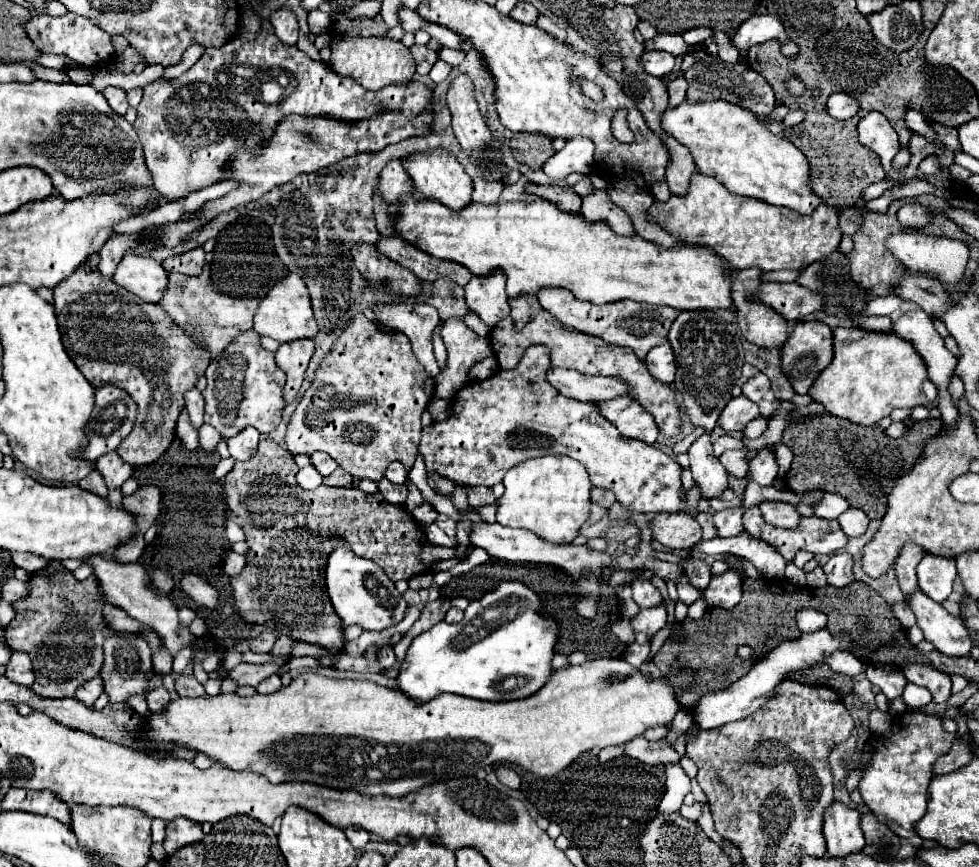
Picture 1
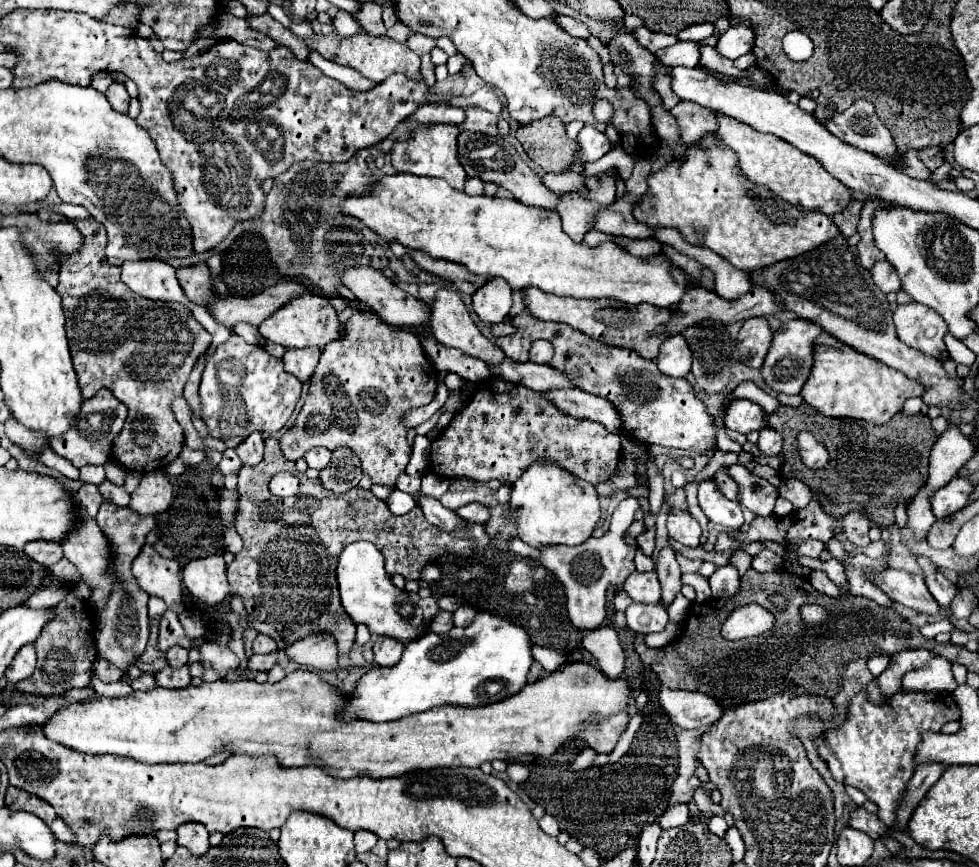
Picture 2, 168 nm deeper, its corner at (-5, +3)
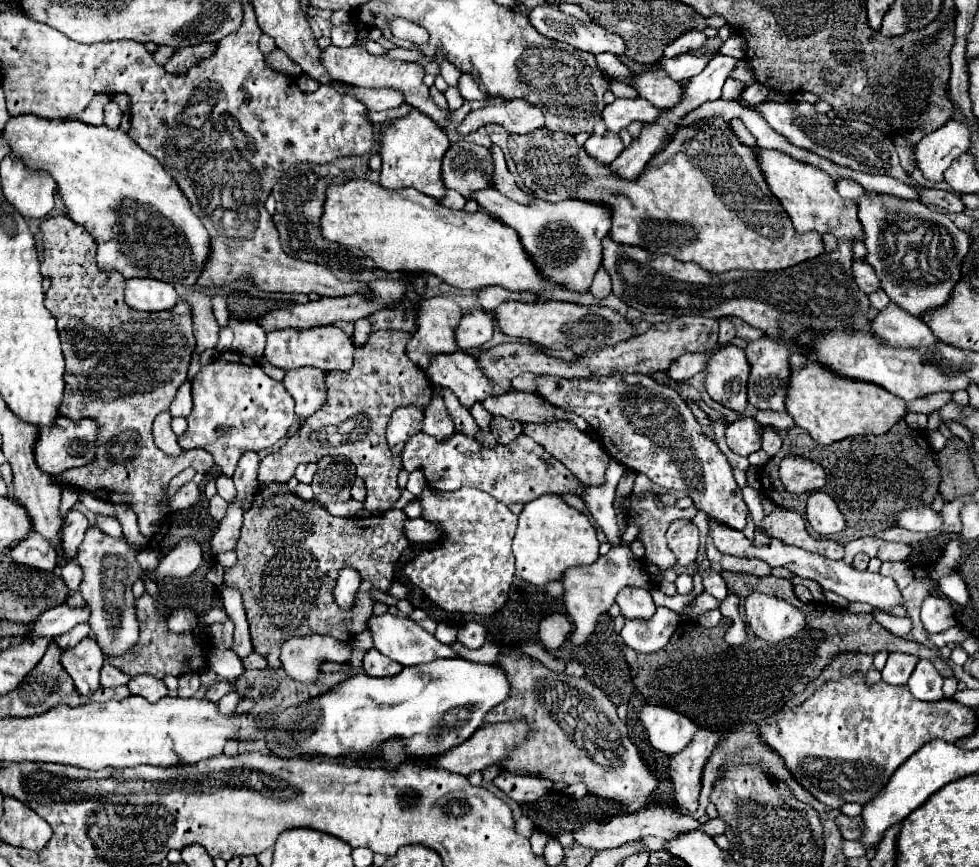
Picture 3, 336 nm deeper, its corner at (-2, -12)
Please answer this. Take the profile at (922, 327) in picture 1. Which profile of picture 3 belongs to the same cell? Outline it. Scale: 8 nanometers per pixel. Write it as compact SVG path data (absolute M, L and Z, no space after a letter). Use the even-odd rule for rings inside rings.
M891 302L871 320L871 328L879 338L895 346L915 348L915 346L931 346L937 342L929 326L921 318L909 316L909 312L897 308L897 304Z

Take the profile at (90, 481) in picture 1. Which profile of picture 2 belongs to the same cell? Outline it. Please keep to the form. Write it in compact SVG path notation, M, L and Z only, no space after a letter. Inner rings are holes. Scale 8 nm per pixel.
M84 483L84 485L78 489L76 499L80 501L80 505L86 509L86 513L88 513L90 517L96 517L98 509L100 509L100 505L102 505L102 501L104 501L102 493L100 493L98 487L92 485L92 483Z

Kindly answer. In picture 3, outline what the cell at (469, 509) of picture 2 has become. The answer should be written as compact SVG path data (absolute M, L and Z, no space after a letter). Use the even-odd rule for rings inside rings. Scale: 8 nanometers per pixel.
M407 520L405 522L405 536L409 538L409 542L413 544L421 544L421 542L433 542L437 538L441 538L441 532L435 524L427 522L427 520Z

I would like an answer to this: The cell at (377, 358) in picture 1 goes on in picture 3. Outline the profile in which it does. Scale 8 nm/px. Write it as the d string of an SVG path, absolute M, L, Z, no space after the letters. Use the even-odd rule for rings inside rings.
M379 330L371 334L365 346L355 348L355 364L351 370L329 372L325 378L327 402L303 422L297 436L291 436L283 448L261 460L257 472L259 484L269 486L273 482L287 482L299 464L317 462L329 454L341 454L355 464L357 474L367 484L367 500L363 502L365 510L371 514L391 510L401 496L401 488L397 486L401 460L397 460L387 446L387 422L395 408L405 404L425 406L433 396L429 378L405 354L405 344L409 340L409 332Z

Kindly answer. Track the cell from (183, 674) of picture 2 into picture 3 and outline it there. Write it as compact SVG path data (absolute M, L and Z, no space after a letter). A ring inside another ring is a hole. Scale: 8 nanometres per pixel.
M137 676L131 678L131 682L127 684L131 694L143 696L149 702L157 702L167 694L167 686L163 684L163 680L157 680L155 676Z

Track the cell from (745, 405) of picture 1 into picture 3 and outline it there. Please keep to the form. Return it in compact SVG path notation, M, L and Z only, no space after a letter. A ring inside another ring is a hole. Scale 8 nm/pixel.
M741 418L727 426L727 446L739 454L749 456L761 448L761 426L753 418Z

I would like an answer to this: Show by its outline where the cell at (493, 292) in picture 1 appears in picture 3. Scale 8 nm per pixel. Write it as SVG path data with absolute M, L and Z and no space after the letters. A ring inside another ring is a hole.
M471 310L461 318L461 322L455 328L457 348L461 352L469 348L479 348L491 340L493 330L495 330L495 322L487 312Z

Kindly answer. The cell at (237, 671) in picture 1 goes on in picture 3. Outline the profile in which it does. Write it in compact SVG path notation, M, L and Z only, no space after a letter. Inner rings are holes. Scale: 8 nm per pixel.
M315 634L305 638L289 638L287 644L281 646L279 660L289 678L309 684L317 680L321 662L349 664L351 650L353 648L349 642Z

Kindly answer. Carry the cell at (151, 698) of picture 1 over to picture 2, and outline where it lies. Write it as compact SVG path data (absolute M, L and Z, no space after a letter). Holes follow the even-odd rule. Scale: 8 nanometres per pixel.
M142 673L142 675L140 675L138 679L134 679L130 685L132 685L132 689L136 689L136 691L152 691L152 689L158 687L156 677L154 677L154 675L148 675L148 673Z

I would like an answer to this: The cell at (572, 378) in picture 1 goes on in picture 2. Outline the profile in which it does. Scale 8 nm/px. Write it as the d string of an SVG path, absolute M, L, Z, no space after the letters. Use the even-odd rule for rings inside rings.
M504 359L504 363L498 369L492 369L494 377L508 379L518 385L526 385L536 391L544 389L568 389L576 387L568 377L564 377L562 371L552 369L550 365L538 365L538 363L516 363L512 359Z

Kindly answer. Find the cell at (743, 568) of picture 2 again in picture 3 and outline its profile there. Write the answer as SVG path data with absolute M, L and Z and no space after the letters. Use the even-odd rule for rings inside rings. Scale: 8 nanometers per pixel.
M729 594L725 600L723 600L723 604L721 604L721 614L725 616L725 618L731 618L731 620L737 620L739 618L739 598L735 596L735 594Z

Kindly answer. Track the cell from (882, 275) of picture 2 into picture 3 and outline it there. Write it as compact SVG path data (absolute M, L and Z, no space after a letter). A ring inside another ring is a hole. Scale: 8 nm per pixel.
M855 260L851 270L853 270L853 278L855 278L857 286L861 288L861 292L871 294L871 292L877 292L879 290L877 274L873 272L873 268L865 260Z

